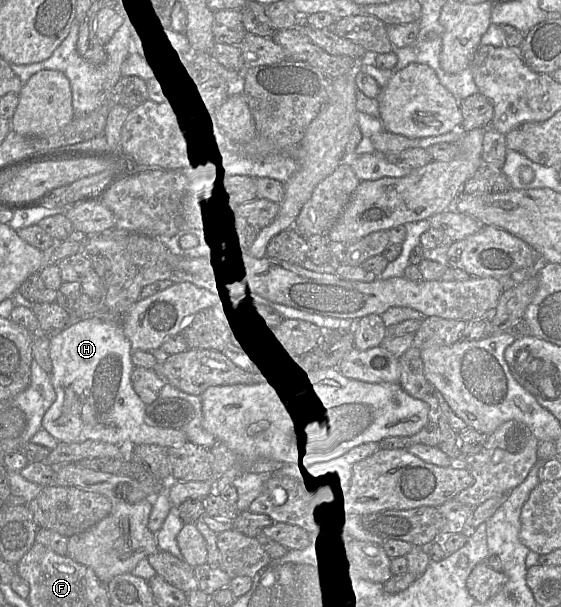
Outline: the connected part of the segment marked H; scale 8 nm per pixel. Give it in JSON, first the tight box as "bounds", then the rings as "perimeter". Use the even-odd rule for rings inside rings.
{"bounds":[42,319,187,448],"perimeter":[[[98,319],[77,321],[60,333],[50,337],[50,358],[52,361],[51,382],[56,399],[42,419],[42,428],[58,442],[79,443],[86,440],[121,444],[155,444],[165,448],[187,442],[181,428],[160,428],[144,421],[145,403],[134,391],[131,373],[132,348],[120,324],[111,324]]]}

